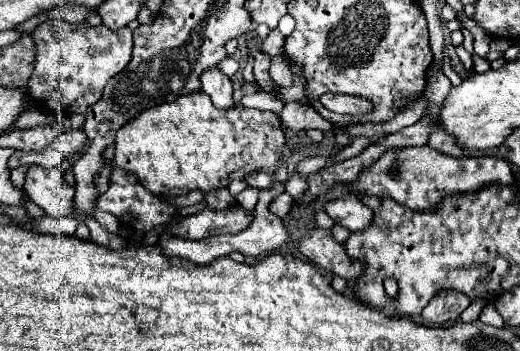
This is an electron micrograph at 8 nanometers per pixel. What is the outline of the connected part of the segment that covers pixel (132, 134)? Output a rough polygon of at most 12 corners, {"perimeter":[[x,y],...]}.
{"perimeter":[[203,90],[117,134],[157,196],[207,194],[281,160],[275,112]]}

